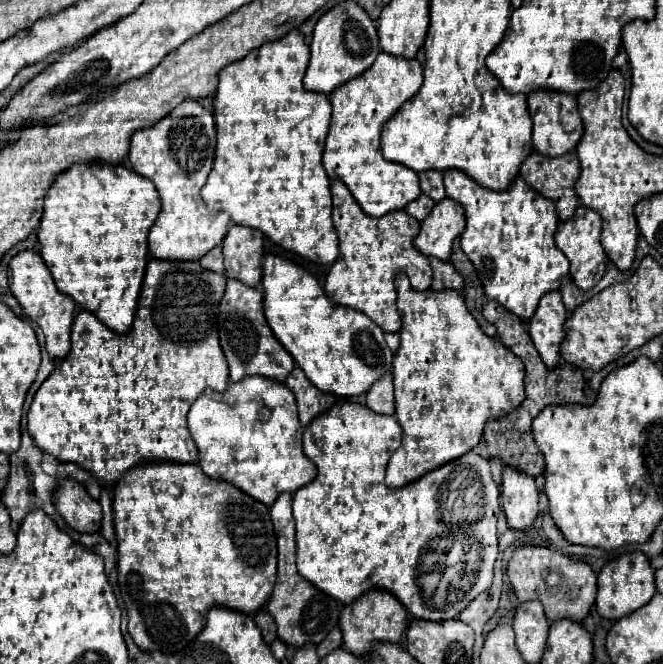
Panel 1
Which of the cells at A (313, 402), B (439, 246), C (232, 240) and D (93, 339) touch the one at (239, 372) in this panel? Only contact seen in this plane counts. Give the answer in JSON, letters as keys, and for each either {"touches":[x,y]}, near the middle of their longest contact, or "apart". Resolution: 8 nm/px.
{"A":{"touches":[289,373]},"B":"apart","C":{"touches":[243,283]},"D":{"touches":[218,332]}}

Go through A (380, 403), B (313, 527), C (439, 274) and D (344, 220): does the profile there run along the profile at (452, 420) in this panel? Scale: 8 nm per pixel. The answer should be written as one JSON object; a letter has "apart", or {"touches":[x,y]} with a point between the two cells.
{"A":{"touches":[393,393]},"B":{"touches":[390,458]},"C":{"touches":[446,289]},"D":{"touches":[396,295]}}

